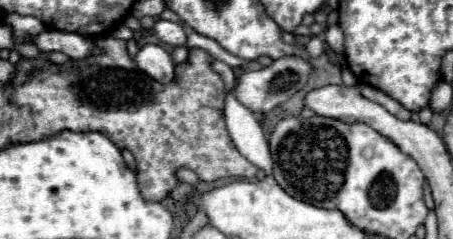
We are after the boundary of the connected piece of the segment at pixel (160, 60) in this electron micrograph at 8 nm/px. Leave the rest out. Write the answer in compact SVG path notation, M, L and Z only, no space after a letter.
M145 45L139 49L135 63L143 73L153 77L159 83L171 83L175 77L175 63L171 55L159 45Z

